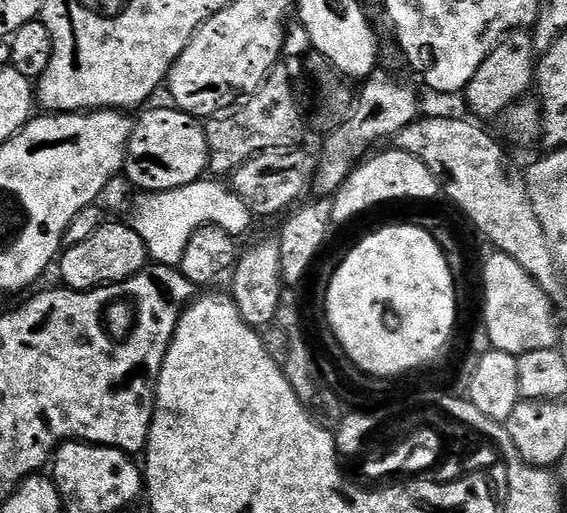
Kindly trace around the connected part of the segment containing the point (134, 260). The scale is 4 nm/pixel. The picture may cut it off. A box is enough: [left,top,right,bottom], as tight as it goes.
[58,222,150,292]

